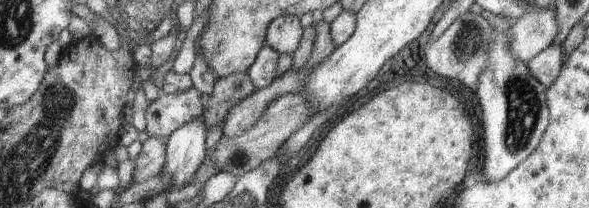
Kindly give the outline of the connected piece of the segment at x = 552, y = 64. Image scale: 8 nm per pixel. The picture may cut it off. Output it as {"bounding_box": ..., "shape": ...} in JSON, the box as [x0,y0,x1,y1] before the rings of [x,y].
{"bounding_box":[527,43,565,87],"shape":[[[552,43],[544,52],[533,57],[527,65],[532,70],[533,77],[546,87],[553,85],[565,63],[565,53],[560,45]]]}

